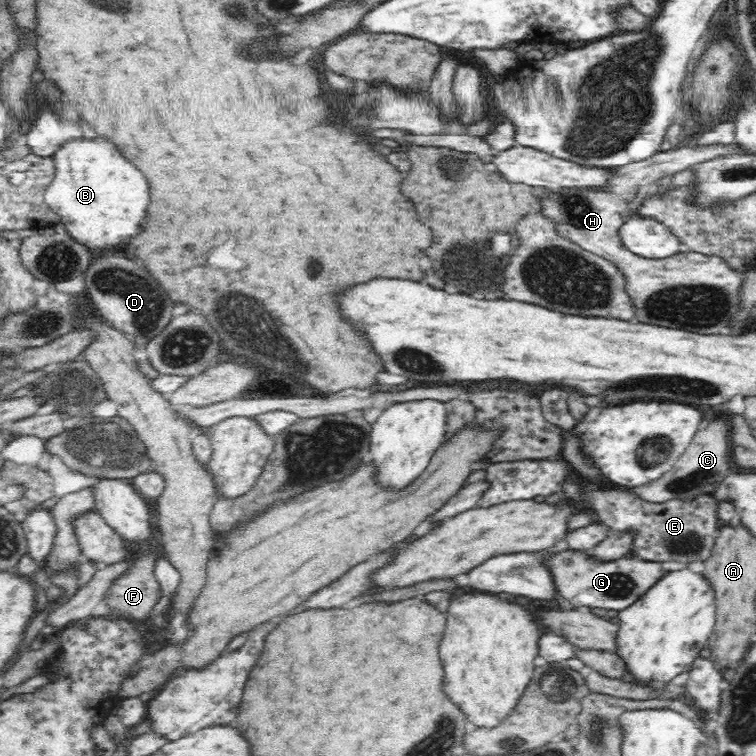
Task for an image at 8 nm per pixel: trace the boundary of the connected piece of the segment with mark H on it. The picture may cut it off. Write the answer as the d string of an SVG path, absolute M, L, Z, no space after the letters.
M704 145L704 148L676 148L676 150L667 150L660 151L656 154L653 154L650 158L640 162L631 162L626 166L618 167L616 172L612 172L612 174L616 174L616 176L612 176L611 181L608 182L608 185L600 186L599 189L559 189L559 190L541 190L537 189L536 197L540 198L540 208L542 214L546 215L548 219L552 219L552 221L556 222L556 233L560 234L562 238L566 238L568 241L572 242L574 245L580 246L583 250L594 254L600 258L604 258L606 261L614 264L616 269L624 276L624 290L627 291L628 297L631 298L632 304L634 304L636 314L635 317L640 320L640 322L644 322L644 324L654 324L654 326L664 326L664 328L678 328L678 330L688 330L688 332L696 332L696 334L728 334L730 332L730 320L734 319L736 313L741 310L741 299L740 299L740 286L742 286L742 278L738 276L738 272L733 270L732 267L727 266L727 262L719 257L705 256L701 253L692 253L691 251L683 248L679 254L676 254L669 258L662 259L652 259L652 258L640 258L636 254L630 253L621 243L621 239L619 238L619 228L624 224L623 214L627 212L627 202L629 198L633 195L634 191L637 191L641 186L646 186L648 184L652 184L664 176L674 176L677 172L682 172L682 170L688 170L690 166L700 165L702 162L706 162L708 160L712 160L712 158L718 158L720 156L724 156L724 154L728 154L730 152L730 148L728 145Z

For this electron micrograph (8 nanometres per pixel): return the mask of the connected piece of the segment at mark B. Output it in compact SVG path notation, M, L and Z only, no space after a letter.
M80 138L64 142L54 154L55 177L46 187L45 202L58 214L71 238L88 248L94 257L126 253L126 246L136 234L140 218L144 218L144 206L148 206L148 182L144 182L138 170L114 143L107 138Z

